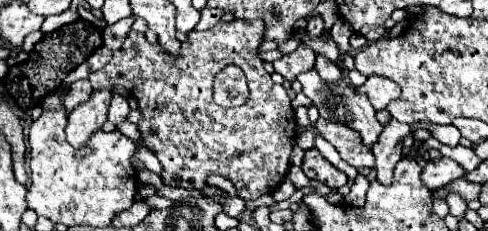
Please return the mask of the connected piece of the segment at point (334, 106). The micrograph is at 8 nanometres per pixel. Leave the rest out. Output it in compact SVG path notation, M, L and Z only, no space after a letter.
M316 70L302 72L298 76L298 80L302 84L302 92L316 104L322 118L340 122L340 124L350 126L352 130L356 130L362 136L362 142L364 142L366 148L372 148L372 144L378 142L384 126L378 122L376 110L374 110L374 106L370 104L370 100L364 94L354 94L354 90L352 90L352 86L348 86L348 82L324 82L318 76Z

